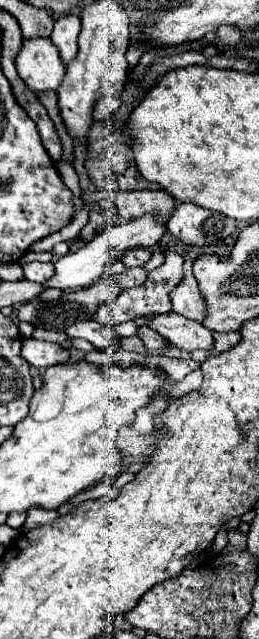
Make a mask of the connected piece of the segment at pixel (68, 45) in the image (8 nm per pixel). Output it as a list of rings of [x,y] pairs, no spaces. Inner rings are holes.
[[[62,16],[54,24],[54,32],[50,40],[58,46],[60,58],[68,64],[78,54],[78,34],[80,34],[80,18],[78,16]]]

